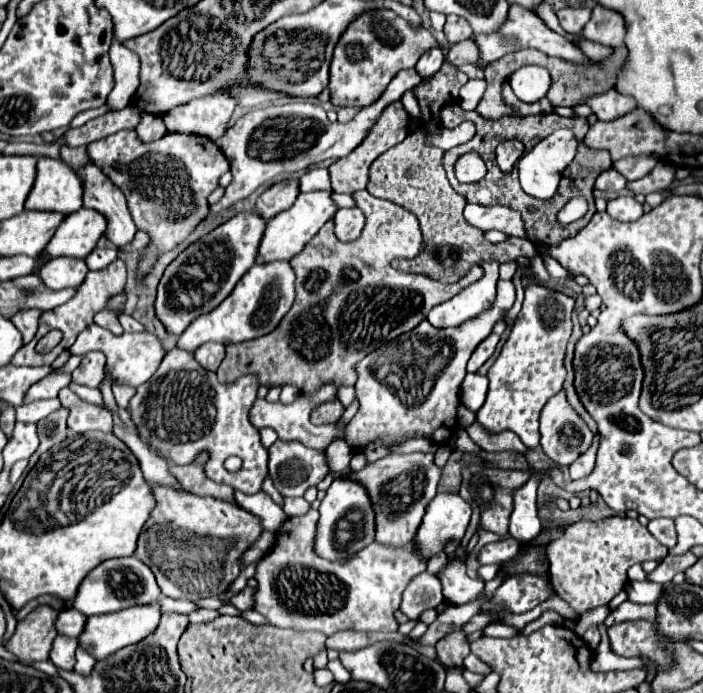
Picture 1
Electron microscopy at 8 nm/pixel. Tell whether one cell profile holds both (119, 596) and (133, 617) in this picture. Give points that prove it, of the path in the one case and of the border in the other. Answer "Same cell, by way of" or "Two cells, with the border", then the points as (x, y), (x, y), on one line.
Two cells, with the border (88, 617), (109, 614), (110, 612), (118, 612), (118, 610), (123, 610), (124, 608), (131, 608), (134, 606), (151, 604), (152, 602), (159, 601)

